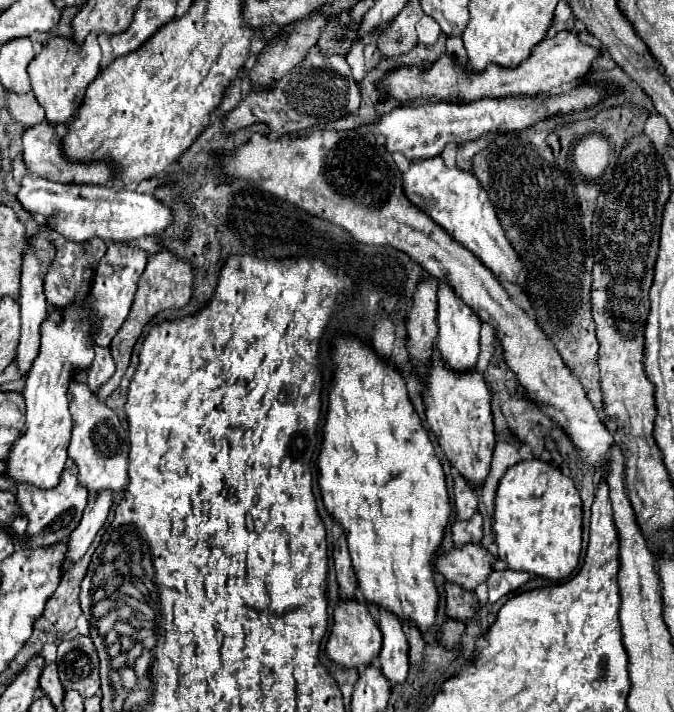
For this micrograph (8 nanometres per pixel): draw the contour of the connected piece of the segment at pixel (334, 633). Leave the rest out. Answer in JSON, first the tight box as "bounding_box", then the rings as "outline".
{"bounding_box":[327,600,381,668],"outline":[[[347,600],[341,602],[333,612],[333,628],[327,640],[327,658],[333,664],[339,664],[343,668],[359,668],[359,666],[371,666],[381,650],[381,630],[377,622],[373,620],[369,608],[365,602],[359,600]]]}

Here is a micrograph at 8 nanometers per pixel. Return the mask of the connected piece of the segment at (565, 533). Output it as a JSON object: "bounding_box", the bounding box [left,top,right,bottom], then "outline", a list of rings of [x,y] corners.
{"bounding_box":[487,458,583,604],"outline":[[[539,458],[523,460],[511,466],[501,478],[495,498],[495,536],[499,558],[505,560],[507,570],[493,572],[487,578],[491,604],[507,592],[523,586],[529,580],[529,574],[525,572],[551,580],[567,578],[579,562],[583,538],[581,498],[573,480],[557,466]]]}

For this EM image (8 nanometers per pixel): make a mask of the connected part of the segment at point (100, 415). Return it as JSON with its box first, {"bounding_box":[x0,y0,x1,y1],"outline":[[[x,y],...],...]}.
{"bounding_box":[69,382,129,494],"outline":[[[71,382],[69,386],[69,410],[73,416],[73,436],[69,442],[69,458],[79,468],[81,486],[89,490],[89,494],[97,494],[101,490],[113,490],[115,494],[125,492],[129,484],[129,436],[121,426],[117,414],[89,390],[89,386]]]}

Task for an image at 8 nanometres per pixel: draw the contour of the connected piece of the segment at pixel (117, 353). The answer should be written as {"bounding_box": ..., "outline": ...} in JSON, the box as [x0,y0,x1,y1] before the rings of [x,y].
{"bounding_box":[97,250,193,398],"outline":[[[161,250],[157,254],[153,254],[147,262],[147,268],[143,272],[143,276],[139,278],[139,288],[135,292],[135,300],[133,300],[133,310],[129,312],[129,318],[125,320],[125,324],[121,326],[121,330],[117,332],[117,336],[113,338],[111,342],[111,354],[113,354],[113,360],[117,364],[117,370],[115,374],[111,376],[109,382],[105,382],[97,396],[99,398],[107,398],[121,382],[127,366],[129,366],[129,360],[131,360],[131,352],[133,352],[133,346],[135,342],[139,340],[145,324],[161,310],[169,310],[169,308],[181,308],[185,306],[189,300],[191,300],[191,294],[193,294],[193,266],[189,266],[189,262],[185,262],[183,258],[179,258],[177,254],[173,254],[171,250]]]}

